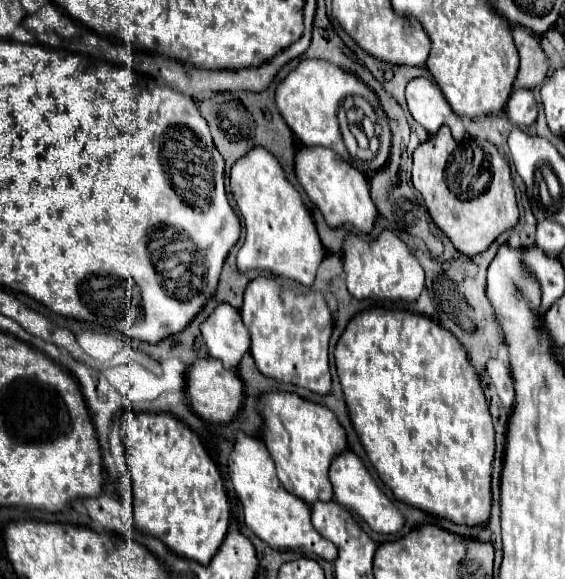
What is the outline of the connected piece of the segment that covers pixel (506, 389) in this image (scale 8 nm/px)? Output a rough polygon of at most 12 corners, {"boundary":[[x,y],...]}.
{"boundary":[[488,360],[486,372],[504,408],[512,408],[514,386],[506,360]]}

